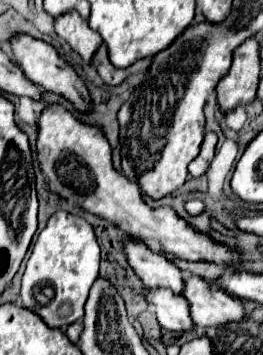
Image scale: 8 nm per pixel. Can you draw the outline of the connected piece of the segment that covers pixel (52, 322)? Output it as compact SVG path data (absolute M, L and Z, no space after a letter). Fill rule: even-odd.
M56 211L40 231L22 277L22 305L44 319L46 325L66 329L84 315L88 291L98 277L100 247L92 225L68 211Z

